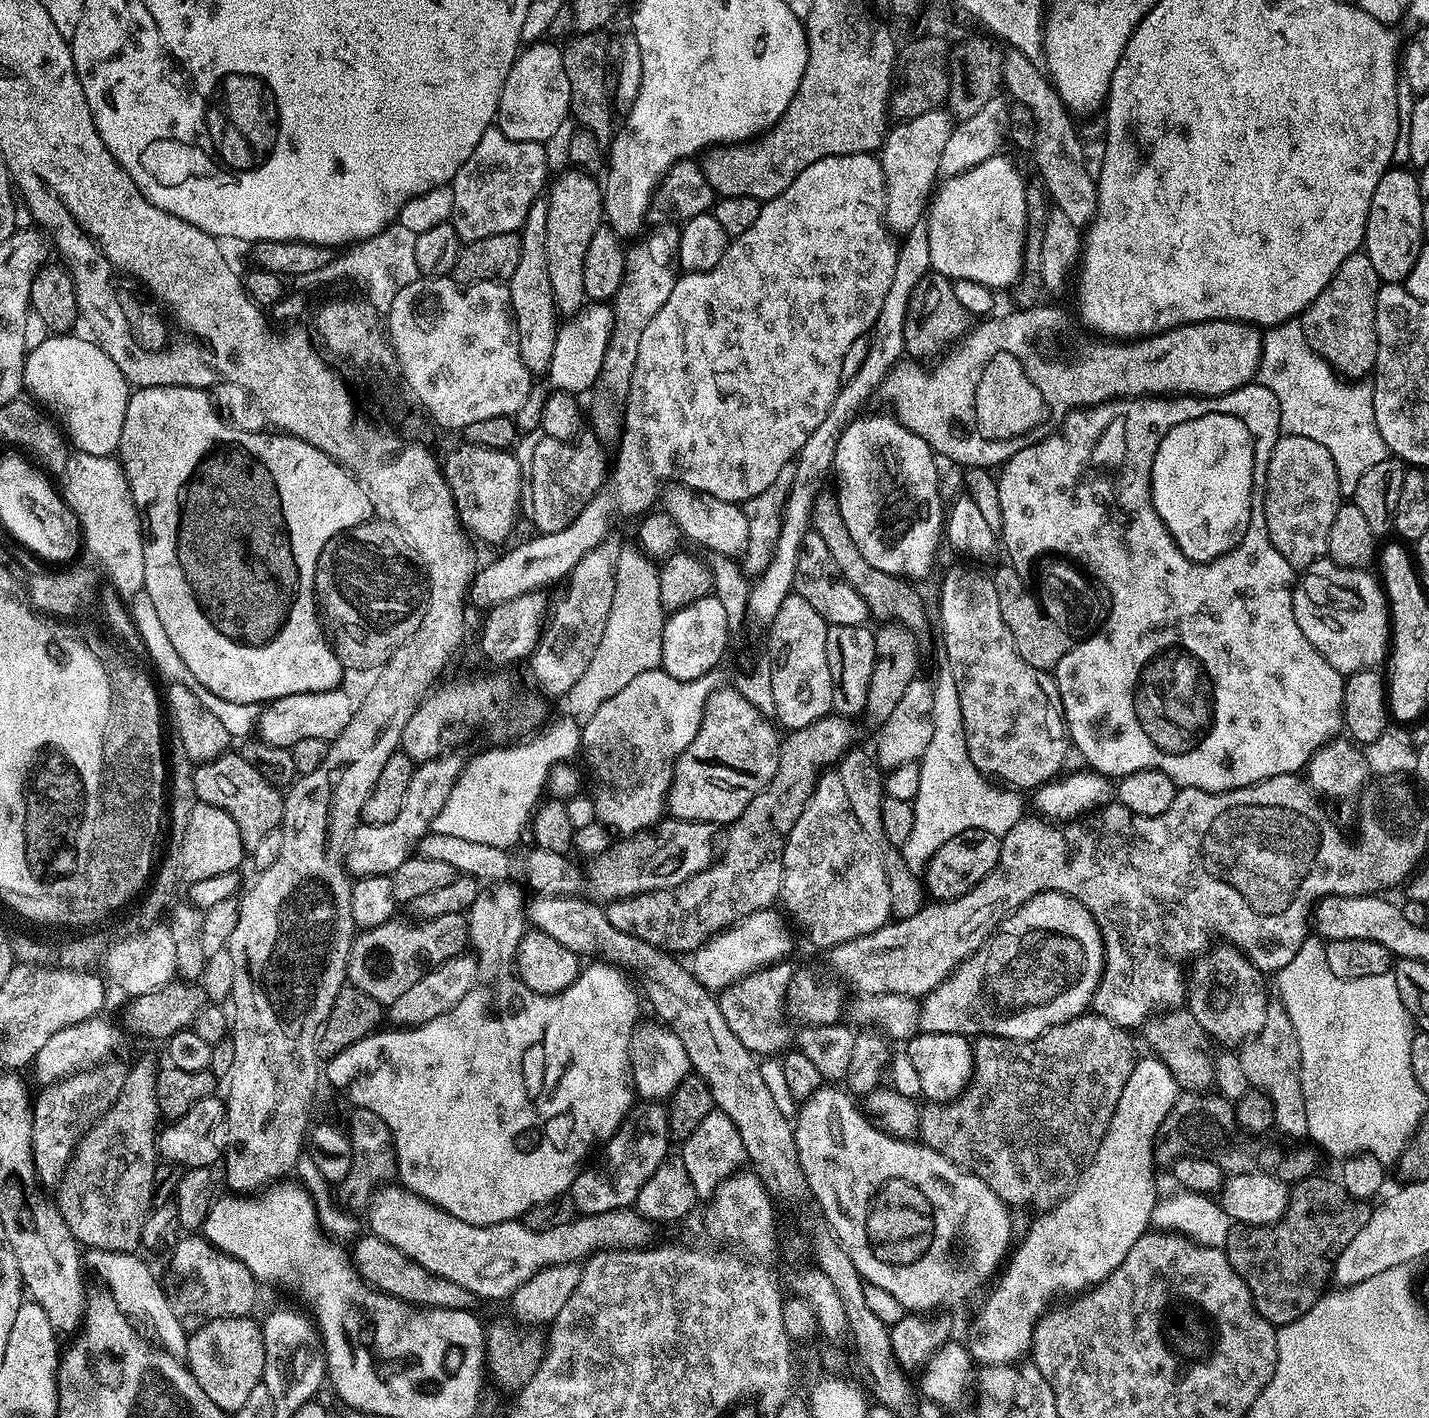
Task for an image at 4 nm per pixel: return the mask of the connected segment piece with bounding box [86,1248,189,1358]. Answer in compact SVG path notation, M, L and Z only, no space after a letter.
M93 1248L87 1251L86 1264L91 1271L92 1268L96 1271L97 1278L105 1284L101 1285L111 1296L112 1301L123 1310L125 1316L135 1318L137 1321L145 1320L156 1335L155 1343L163 1351L171 1352L177 1358L183 1357L188 1351L189 1333L184 1332L184 1324L180 1321L179 1314L175 1312L177 1309L170 1296L164 1293L163 1286L156 1281L155 1274L148 1269L147 1262L139 1260L138 1257L139 1255L131 1252L102 1251Z

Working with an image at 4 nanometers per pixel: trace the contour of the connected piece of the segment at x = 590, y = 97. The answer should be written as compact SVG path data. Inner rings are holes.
M603 31L587 32L581 36L573 36L563 45L566 78L570 78L570 112L581 129L605 146L611 145L614 135L612 116L614 109L610 99L610 56L608 60L608 40Z

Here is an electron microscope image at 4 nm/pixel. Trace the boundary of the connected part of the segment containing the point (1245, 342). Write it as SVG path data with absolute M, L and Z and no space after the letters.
M1037 302L1031 308L1017 307L1016 312L1008 312L1005 316L998 317L997 320L988 318L977 323L968 335L960 337L959 341L953 344L950 350L945 351L935 361L935 364L937 364L933 372L927 372L924 369L927 367L915 359L905 358L901 360L900 363L888 371L886 378L880 383L879 395L881 397L884 395L885 402L892 404L893 409L891 408L891 411L900 424L906 426L906 430L918 434L918 438L922 438L932 447L933 453L946 454L947 457L952 458L956 464L963 466L965 469L984 468L992 470L997 466L1003 466L1011 456L1018 454L1018 450L1022 450L1031 444L1037 444L1038 441L1051 436L1064 423L1064 419L1068 417L1069 412L1077 408L1093 408L1095 404L1106 404L1130 396L1166 396L1169 394L1221 396L1230 390L1240 388L1243 384L1253 383L1256 372L1260 368L1260 359L1264 349L1261 329L1250 324L1243 324L1237 320L1203 320L1197 324L1183 324L1177 328L1169 328L1168 331L1159 332L1156 336L1145 336L1121 342L1111 338L1101 338L1085 330L1079 319L1071 311L1068 313L1064 308L1055 308L1052 304L1044 303Z

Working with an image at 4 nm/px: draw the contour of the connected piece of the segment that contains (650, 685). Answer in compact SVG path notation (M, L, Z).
M663 668L638 673L618 694L607 698L594 714L583 721L580 729L580 749L588 772L596 781L592 784L590 795L596 811L596 819L605 829L621 837L637 832L652 830L659 825L666 812L668 791L672 785L672 771L676 760L690 746L698 726L702 722L708 695L716 691L718 681L709 674L697 680L679 680L666 674Z

